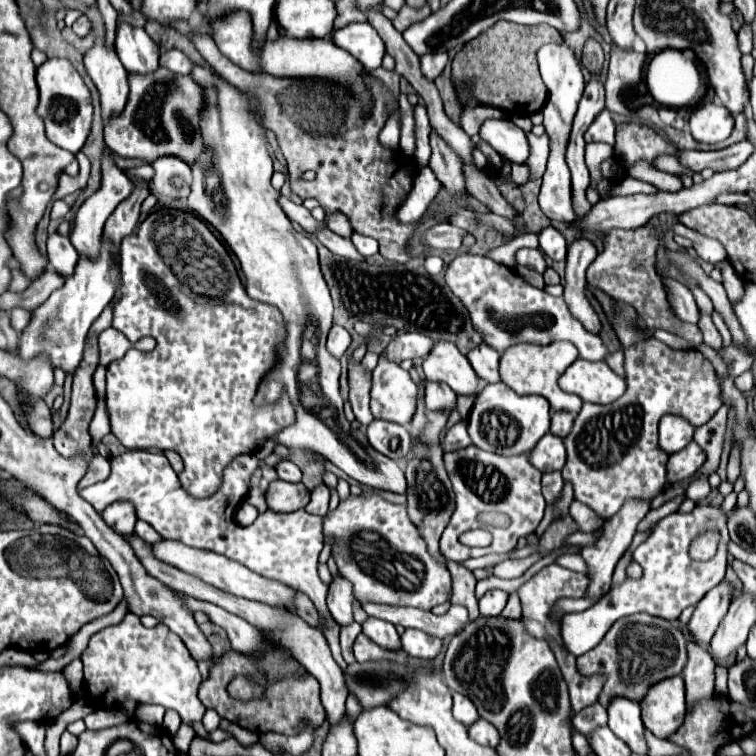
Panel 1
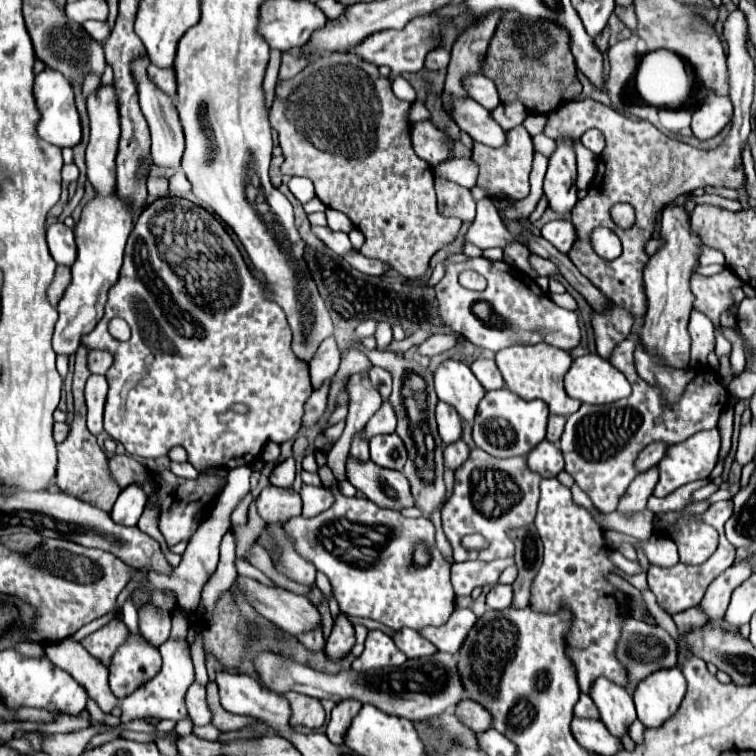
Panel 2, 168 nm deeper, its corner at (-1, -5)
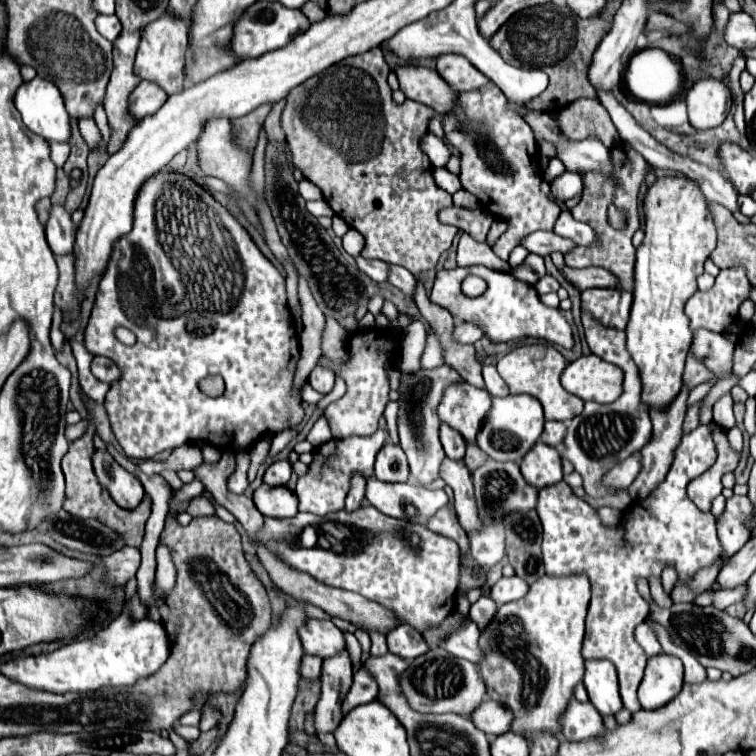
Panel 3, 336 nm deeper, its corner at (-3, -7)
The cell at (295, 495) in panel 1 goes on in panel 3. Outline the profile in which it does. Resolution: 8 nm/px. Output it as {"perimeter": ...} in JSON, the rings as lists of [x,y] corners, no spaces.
{"perimeter":[[[260,485],[254,491],[254,505],[264,517],[284,519],[298,513],[298,497],[288,487]]]}

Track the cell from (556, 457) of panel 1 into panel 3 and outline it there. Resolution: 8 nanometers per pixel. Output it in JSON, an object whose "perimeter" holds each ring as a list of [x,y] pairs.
{"perimeter":[[[538,441],[526,453],[526,457],[520,463],[520,469],[524,473],[524,479],[530,485],[536,485],[538,489],[562,481],[562,459],[560,459],[560,453],[554,447],[544,445],[542,441]]]}

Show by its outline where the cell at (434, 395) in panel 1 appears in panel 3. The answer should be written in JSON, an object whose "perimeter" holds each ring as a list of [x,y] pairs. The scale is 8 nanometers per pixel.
{"perimeter":[[[440,425],[440,441],[442,441],[442,447],[446,451],[446,455],[450,459],[462,459],[464,457],[464,451],[466,451],[466,441],[464,437],[452,429],[450,425]]]}

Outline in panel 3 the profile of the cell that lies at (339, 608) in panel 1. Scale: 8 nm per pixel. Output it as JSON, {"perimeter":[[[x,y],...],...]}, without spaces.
{"perimeter":[[[340,651],[322,663],[322,695],[316,705],[316,731],[332,733],[340,721],[340,705],[352,685],[352,661],[348,651]]]}

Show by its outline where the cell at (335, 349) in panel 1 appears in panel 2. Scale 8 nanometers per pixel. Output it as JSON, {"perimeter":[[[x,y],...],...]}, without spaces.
{"perimeter":[[[328,337],[320,343],[318,351],[310,361],[312,387],[318,389],[326,379],[330,379],[338,371],[338,365],[340,365],[340,349],[336,345],[336,339]]]}

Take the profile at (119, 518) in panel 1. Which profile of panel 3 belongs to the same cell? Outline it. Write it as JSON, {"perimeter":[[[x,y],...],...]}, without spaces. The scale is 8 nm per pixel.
{"perimeter":[[[96,449],[94,469],[96,469],[98,481],[102,481],[102,485],[108,487],[116,505],[120,505],[126,511],[132,511],[142,503],[144,487],[140,479],[128,473],[124,467],[120,467],[108,451]]]}

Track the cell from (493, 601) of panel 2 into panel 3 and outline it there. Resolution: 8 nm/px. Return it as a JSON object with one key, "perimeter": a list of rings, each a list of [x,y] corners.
{"perimeter":[[[502,577],[494,587],[492,587],[492,599],[498,605],[510,603],[510,601],[518,601],[520,597],[524,597],[524,593],[528,591],[528,585],[524,579],[520,577]]]}

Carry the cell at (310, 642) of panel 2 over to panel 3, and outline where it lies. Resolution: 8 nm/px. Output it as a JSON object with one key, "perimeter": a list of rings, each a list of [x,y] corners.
{"perimeter":[[[304,655],[304,657],[302,657],[302,667],[300,667],[300,673],[302,673],[302,677],[316,679],[316,677],[320,675],[320,667],[322,667],[322,659],[320,659],[320,657],[314,657],[314,655]]]}

